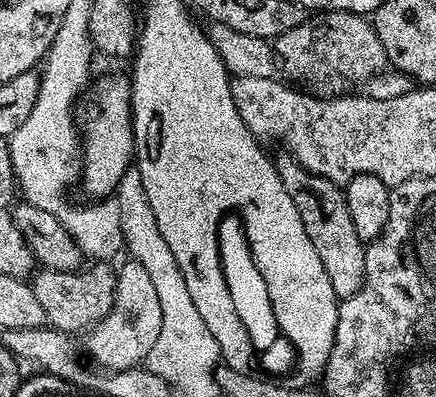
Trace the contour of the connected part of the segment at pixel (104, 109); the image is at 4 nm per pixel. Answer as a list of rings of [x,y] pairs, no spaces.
[[[126,73],[107,74],[99,79],[96,77],[90,83],[77,110],[77,129],[82,139],[82,153],[85,155],[85,161],[82,163],[81,185],[83,184],[87,189],[88,199],[105,199],[117,188],[121,176],[125,176],[125,172],[132,169],[135,157],[135,133],[131,123],[131,79]]]

